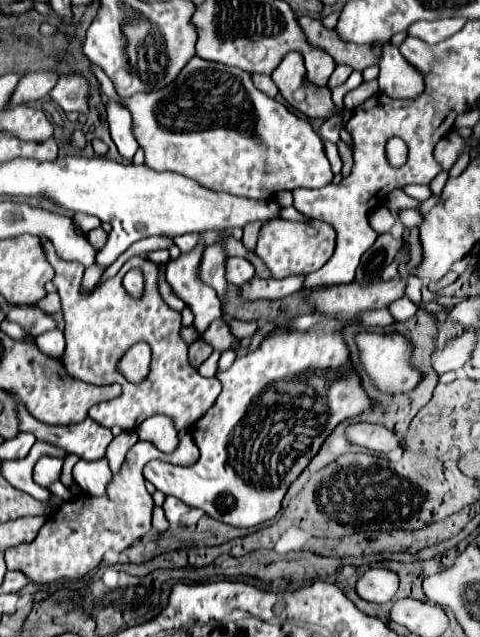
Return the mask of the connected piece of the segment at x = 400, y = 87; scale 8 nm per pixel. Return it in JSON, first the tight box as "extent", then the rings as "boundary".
{"extent":[372,42,424,98],"boundary":[[[390,42],[372,44],[380,52],[378,84],[380,92],[390,98],[416,98],[424,90],[424,80],[400,54],[400,50]]]}

